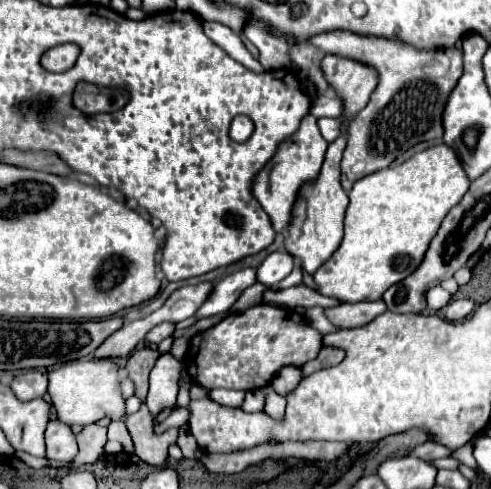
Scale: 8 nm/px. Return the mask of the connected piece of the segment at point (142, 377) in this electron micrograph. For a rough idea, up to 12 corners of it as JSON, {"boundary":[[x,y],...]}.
{"boundary":[[137,349],[127,359],[135,395],[147,397],[149,371],[161,357],[157,349]]}

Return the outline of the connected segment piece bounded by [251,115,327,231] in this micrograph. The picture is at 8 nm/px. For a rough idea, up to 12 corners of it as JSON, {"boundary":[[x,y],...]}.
{"boundary":[[313,115],[279,143],[253,197],[275,231],[297,189],[319,173],[327,141]]}

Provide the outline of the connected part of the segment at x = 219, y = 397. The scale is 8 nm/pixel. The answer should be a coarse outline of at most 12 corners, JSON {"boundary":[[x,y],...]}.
{"boundary":[[211,389],[209,399],[239,407],[245,391]]}

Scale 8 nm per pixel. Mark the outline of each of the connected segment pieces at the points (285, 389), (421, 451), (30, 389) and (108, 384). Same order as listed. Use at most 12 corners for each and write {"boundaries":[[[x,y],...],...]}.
{"boundaries":[[[283,367],[273,379],[273,389],[287,395],[302,379],[300,367]],[[433,441],[415,447],[409,455],[431,461],[451,451]],[[47,373],[15,375],[11,391],[21,401],[47,393]],[[87,357],[49,373],[67,425],[121,419],[119,367]]]}

